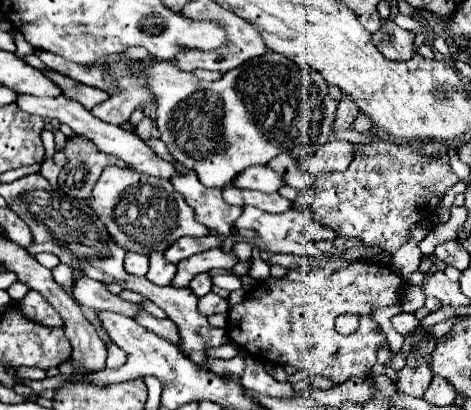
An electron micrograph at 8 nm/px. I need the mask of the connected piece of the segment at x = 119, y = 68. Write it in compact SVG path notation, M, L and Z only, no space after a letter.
M35 51L35 55L53 71L59 71L83 85L89 85L89 87L97 87L105 93L109 93L109 99L103 101L101 105L95 105L91 109L91 113L105 121L105 123L111 123L111 125L121 125L125 121L129 121L129 115L135 111L135 109L143 109L147 103L155 103L155 95L153 91L149 89L147 85L147 77L145 77L145 71L147 67L153 63L153 59L145 59L145 61L139 61L139 59L119 59L119 61L107 61L107 57L91 63L91 65L81 65L81 63L73 63L73 61L65 61L63 57L59 55L53 55L53 53L47 53L47 51Z

